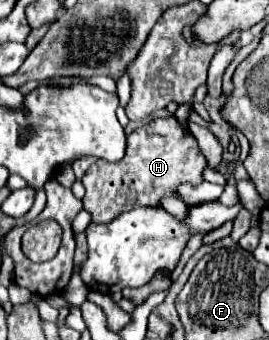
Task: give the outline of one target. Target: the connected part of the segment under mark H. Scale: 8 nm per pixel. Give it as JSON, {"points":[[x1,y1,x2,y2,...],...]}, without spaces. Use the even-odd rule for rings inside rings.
{"points":[[174,116,156,118,128,136,128,148,120,162,96,160,82,182,86,188,84,208,92,214,92,222,110,222,118,214,136,206,158,206,162,196,174,196,174,188,182,182,200,184,206,158,194,136,184,134]]}

